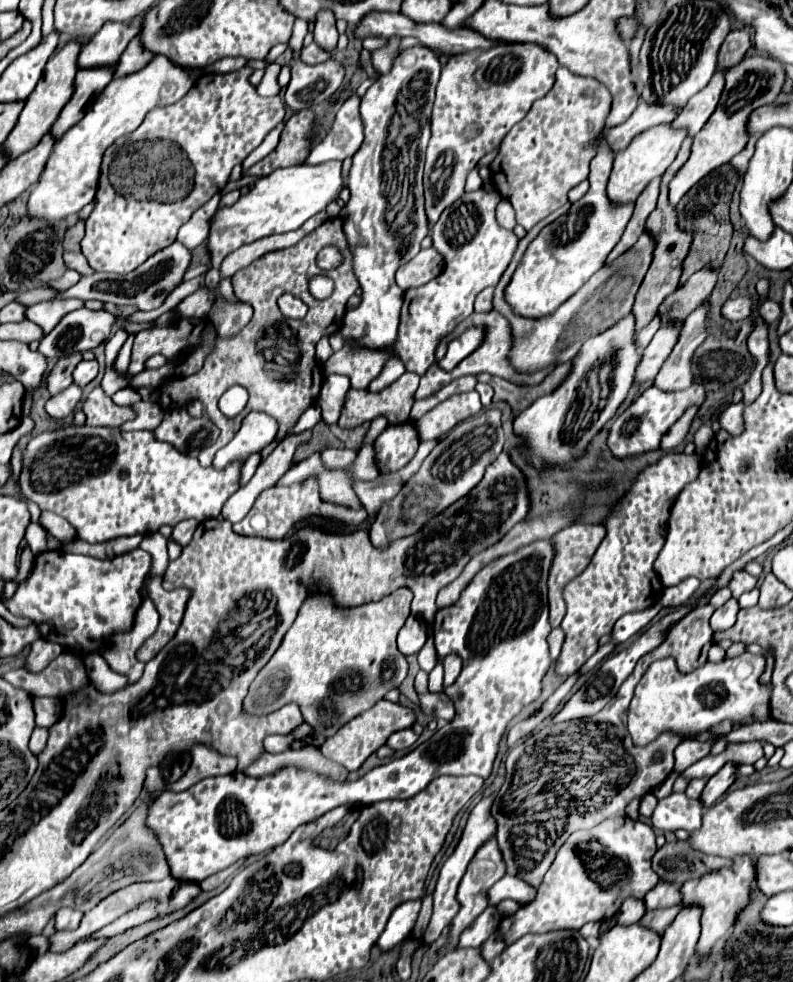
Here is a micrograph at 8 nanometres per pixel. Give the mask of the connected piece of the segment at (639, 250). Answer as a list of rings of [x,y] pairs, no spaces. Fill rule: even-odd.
[[[567,202],[559,208],[552,216],[544,218],[542,222],[538,222],[528,234],[526,238],[520,240],[518,250],[512,258],[512,264],[508,266],[508,270],[502,274],[496,290],[494,290],[494,308],[500,310],[508,320],[510,320],[511,331],[514,334],[514,346],[509,352],[509,360],[512,366],[518,372],[536,372],[548,364],[554,362],[570,362],[576,356],[576,350],[580,350],[580,346],[584,344],[584,340],[600,334],[602,330],[608,330],[608,326],[612,326],[614,322],[618,322],[620,318],[624,318],[624,314],[628,314],[632,310],[634,304],[634,296],[646,276],[646,270],[652,262],[652,252],[656,248],[656,240],[652,238],[652,234],[648,230],[644,230],[640,234],[640,238],[636,240],[636,244],[632,248],[628,248],[624,254],[620,254],[618,258],[614,258],[612,262],[608,262],[608,266],[604,266],[602,270],[598,270],[574,296],[570,296],[570,300],[566,300],[564,304],[560,304],[560,308],[554,314],[530,320],[530,318],[522,318],[516,316],[510,308],[510,304],[504,298],[504,290],[508,286],[508,282],[512,280],[512,274],[516,270],[516,266],[522,260],[522,254],[526,252],[528,244],[534,240],[534,236],[552,220],[566,214],[570,209],[571,203]]]

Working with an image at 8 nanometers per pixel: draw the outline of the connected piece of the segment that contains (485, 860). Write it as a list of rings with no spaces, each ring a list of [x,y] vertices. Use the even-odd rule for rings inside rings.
[[[490,838],[472,858],[468,870],[458,886],[456,900],[460,902],[460,912],[452,920],[450,942],[446,950],[452,950],[452,942],[456,942],[456,934],[470,926],[472,920],[488,906],[488,888],[494,886],[506,874],[506,864],[502,860],[502,852],[494,838]]]

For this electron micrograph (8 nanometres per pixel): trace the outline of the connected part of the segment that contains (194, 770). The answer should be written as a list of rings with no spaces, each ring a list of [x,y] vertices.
[[[196,744],[190,752],[192,752],[190,770],[178,782],[170,784],[168,790],[184,792],[208,776],[222,776],[236,770],[236,760],[232,756],[222,756],[216,750],[208,750],[208,746],[204,744]]]

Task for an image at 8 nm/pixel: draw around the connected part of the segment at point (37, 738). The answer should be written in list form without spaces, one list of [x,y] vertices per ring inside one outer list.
[[[36,728],[34,730],[34,734],[32,734],[32,738],[30,738],[30,750],[34,752],[34,754],[40,754],[42,750],[44,750],[44,746],[46,746],[46,738],[48,736],[48,730],[44,730],[44,728]]]

